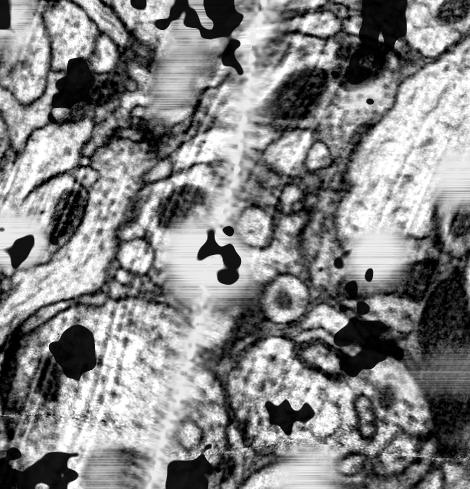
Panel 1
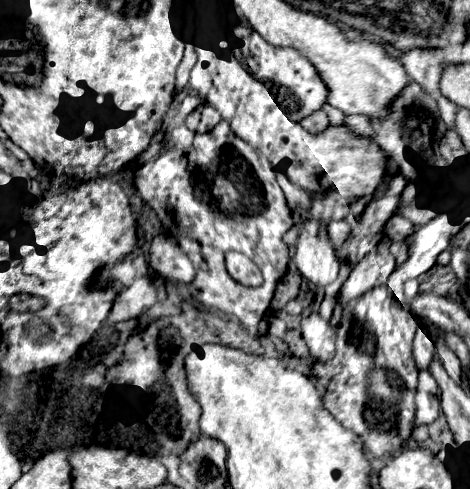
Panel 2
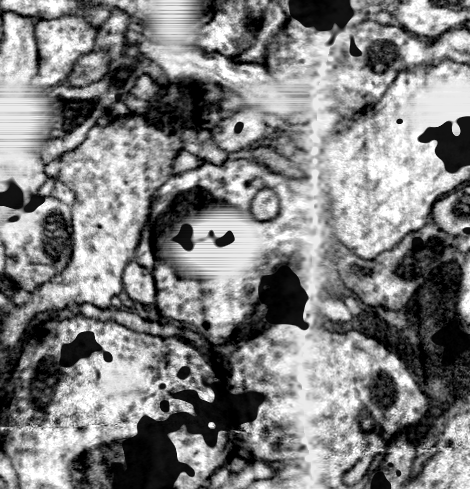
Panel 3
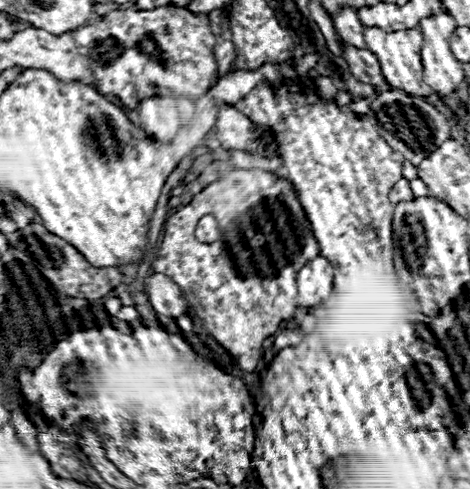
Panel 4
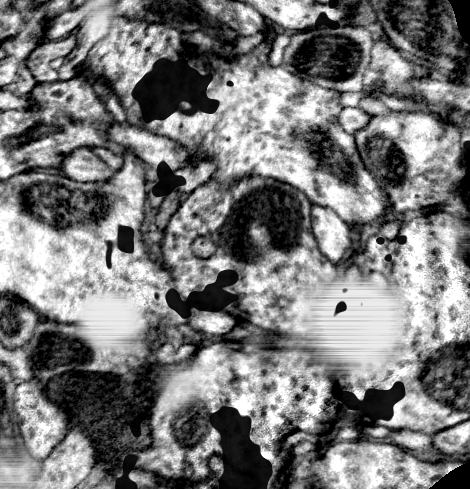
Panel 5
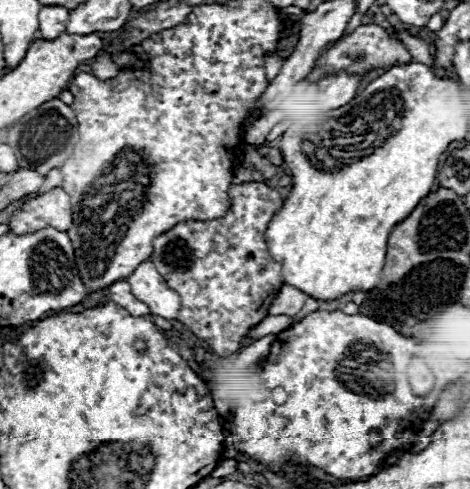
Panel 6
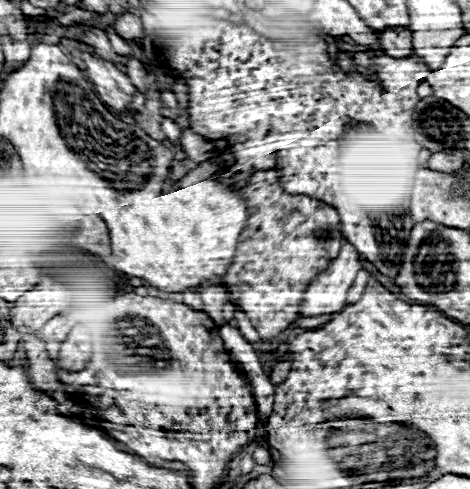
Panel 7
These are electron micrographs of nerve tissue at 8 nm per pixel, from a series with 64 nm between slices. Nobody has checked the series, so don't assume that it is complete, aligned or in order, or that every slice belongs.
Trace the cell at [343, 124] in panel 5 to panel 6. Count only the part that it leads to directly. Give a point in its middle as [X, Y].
[53, 209]

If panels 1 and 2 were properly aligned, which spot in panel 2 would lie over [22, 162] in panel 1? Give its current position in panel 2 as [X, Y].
[364, 60]

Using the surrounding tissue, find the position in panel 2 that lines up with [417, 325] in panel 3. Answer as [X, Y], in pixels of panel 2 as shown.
[94, 394]

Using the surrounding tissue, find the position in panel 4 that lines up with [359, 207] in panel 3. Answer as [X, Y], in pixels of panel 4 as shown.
[113, 219]

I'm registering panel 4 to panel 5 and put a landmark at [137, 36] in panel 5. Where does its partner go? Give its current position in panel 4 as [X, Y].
[271, 25]

